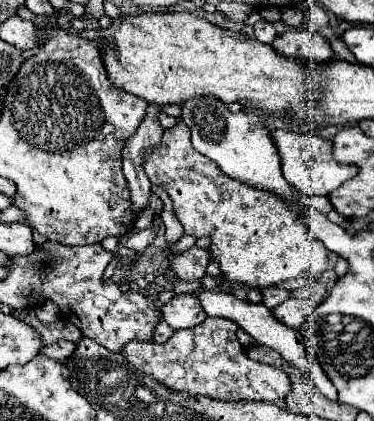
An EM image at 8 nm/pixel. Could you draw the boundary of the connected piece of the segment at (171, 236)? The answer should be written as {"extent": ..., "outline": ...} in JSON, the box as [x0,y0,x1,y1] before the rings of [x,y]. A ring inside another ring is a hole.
{"extent":[152,186,184,243],"outline":[[[152,186],[152,192],[158,195],[164,203],[161,217],[165,226],[166,241],[168,243],[177,242],[184,235],[184,230],[177,217],[174,215],[172,201],[163,187]]]}

